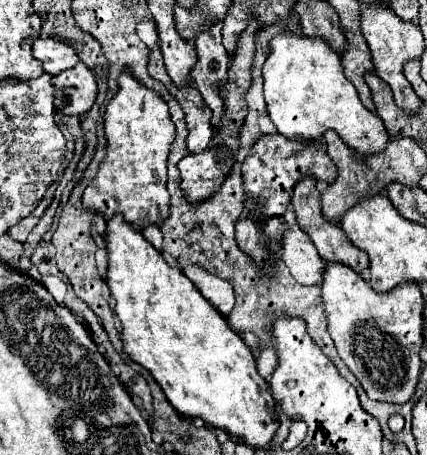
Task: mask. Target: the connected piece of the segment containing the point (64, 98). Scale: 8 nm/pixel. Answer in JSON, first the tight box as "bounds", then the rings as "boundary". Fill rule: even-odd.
{"bounds":[52,63,96,115],"boundary":[[[84,63],[52,77],[54,105],[62,115],[84,115],[96,101],[96,81]]]}

